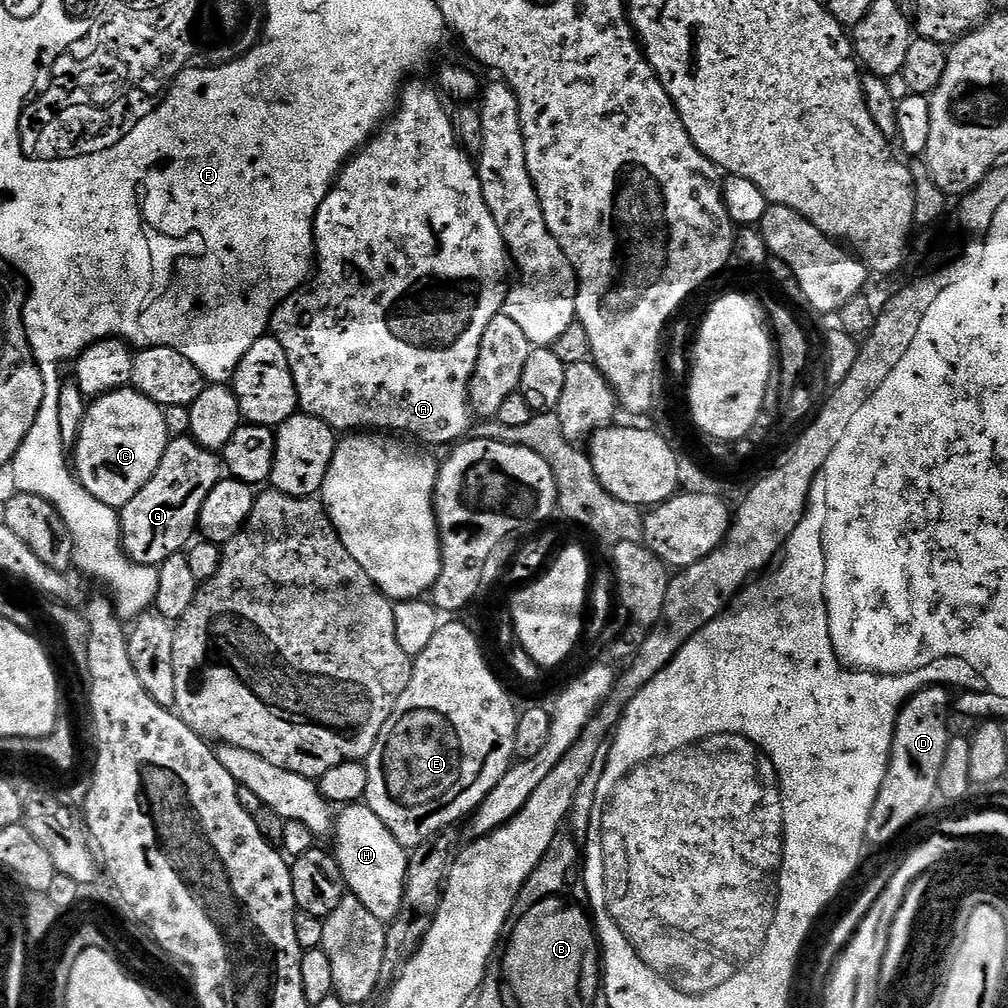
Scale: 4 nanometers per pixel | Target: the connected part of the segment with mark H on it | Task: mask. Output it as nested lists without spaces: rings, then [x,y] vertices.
[[[364,802],[339,809],[334,820],[335,836],[334,855],[340,863],[347,891],[357,896],[362,906],[366,906],[366,910],[374,914],[374,918],[389,922],[398,914],[398,908],[402,905],[408,852],[397,842],[394,834],[390,834],[390,830],[382,826],[374,810],[370,810]]]

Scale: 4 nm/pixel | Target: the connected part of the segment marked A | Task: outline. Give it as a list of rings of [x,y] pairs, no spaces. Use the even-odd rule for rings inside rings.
[[[405,83],[390,119],[345,164],[332,189],[326,194],[314,225],[314,275],[304,287],[287,296],[276,307],[270,321],[270,332],[280,343],[282,350],[286,350],[286,358],[294,374],[296,393],[300,396],[299,411],[303,415],[326,422],[340,434],[348,434],[353,430],[383,430],[388,434],[413,436],[408,438],[413,441],[421,440],[416,442],[424,446],[452,446],[463,441],[474,424],[472,405],[468,403],[468,387],[474,374],[474,366],[478,362],[478,346],[482,346],[482,334],[486,334],[486,326],[490,326],[490,322],[501,315],[504,307],[504,279],[508,276],[508,264],[510,268],[510,253],[484,202],[477,165],[460,147],[449,109],[444,109],[444,104],[440,101],[441,93],[428,84],[412,83]]]

